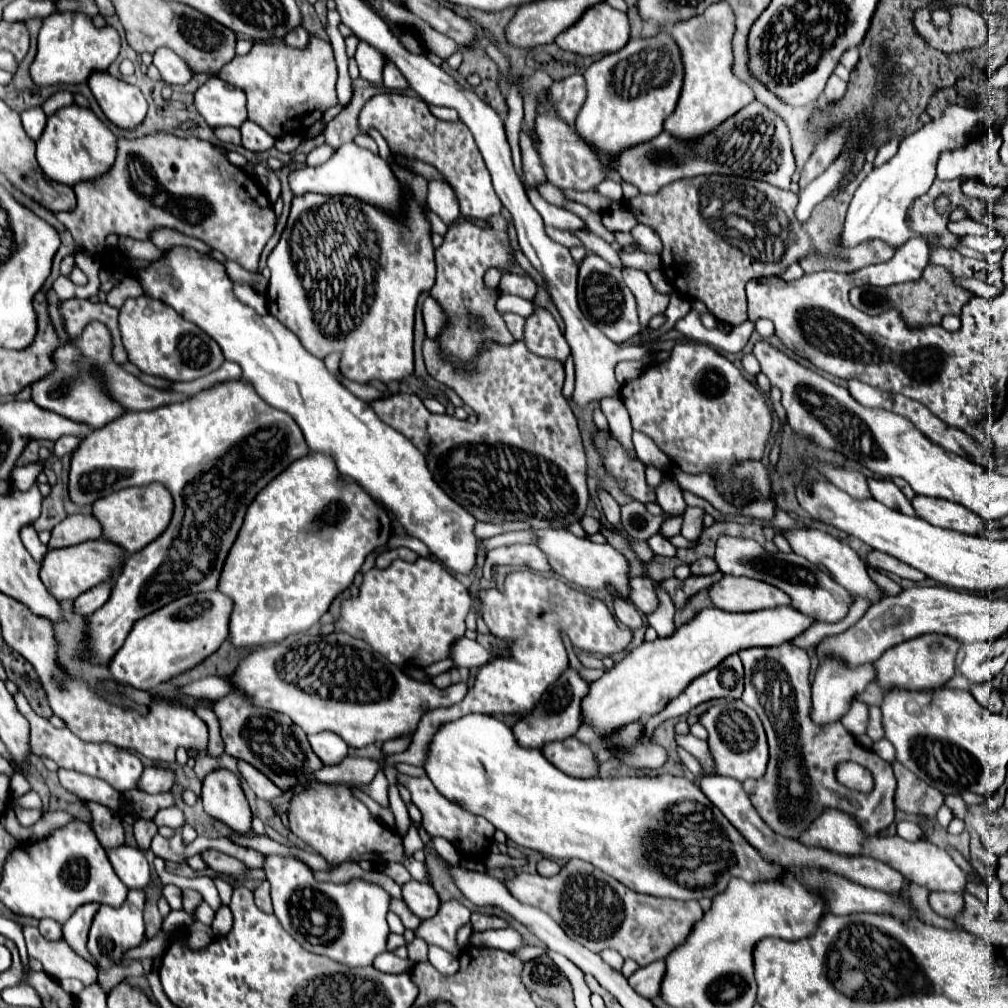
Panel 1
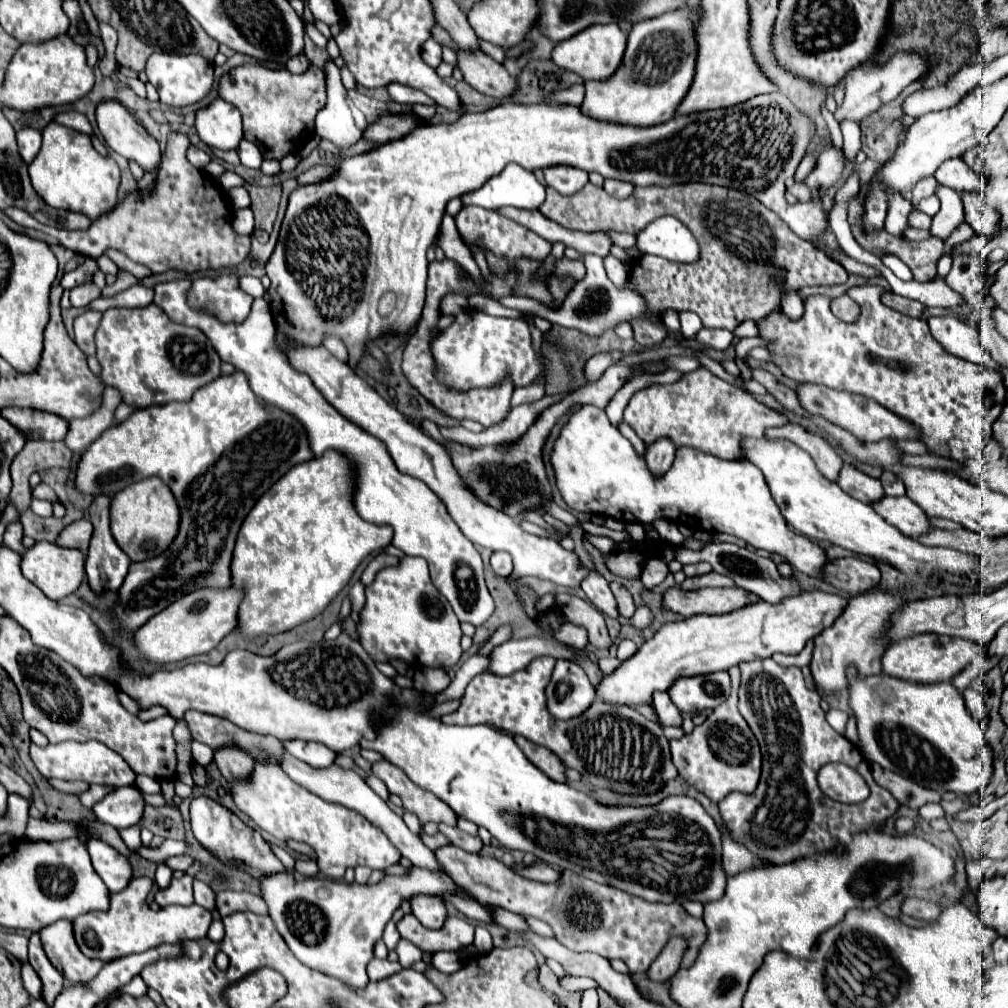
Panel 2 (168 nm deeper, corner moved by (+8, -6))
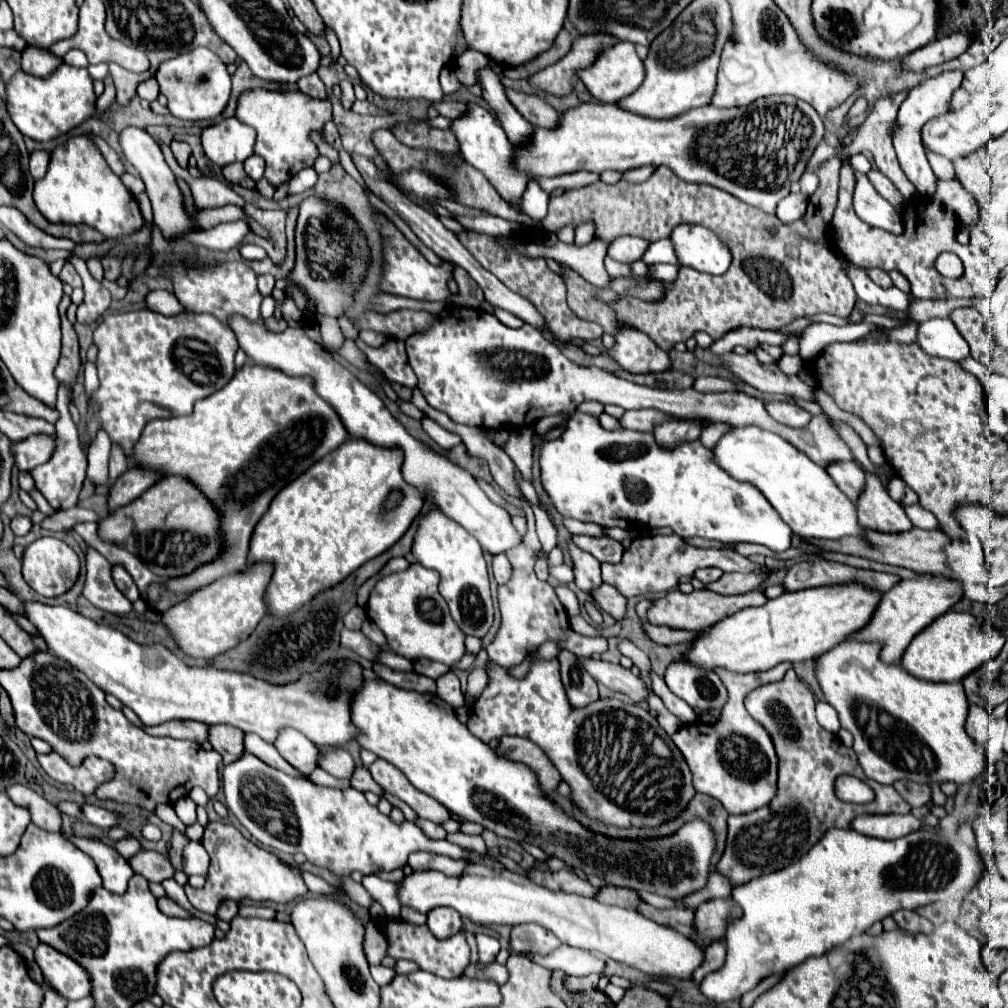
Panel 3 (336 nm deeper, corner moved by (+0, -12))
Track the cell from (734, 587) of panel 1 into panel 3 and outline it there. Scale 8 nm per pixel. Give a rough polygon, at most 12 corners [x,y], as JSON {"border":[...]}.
{"border":[[671,591],[655,599],[647,621],[707,631],[725,617],[759,607],[761,591],[723,597]]}

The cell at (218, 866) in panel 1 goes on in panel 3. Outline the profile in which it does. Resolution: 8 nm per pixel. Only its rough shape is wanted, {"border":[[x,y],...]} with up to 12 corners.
{"border":[[139,851],[129,859],[137,875],[161,883],[173,877],[169,859],[157,851]]}

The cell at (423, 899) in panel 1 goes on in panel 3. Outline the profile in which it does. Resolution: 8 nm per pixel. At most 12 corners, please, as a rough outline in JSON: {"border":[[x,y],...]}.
{"border":[[449,907],[427,913],[427,927],[439,939],[463,929],[461,915]]}

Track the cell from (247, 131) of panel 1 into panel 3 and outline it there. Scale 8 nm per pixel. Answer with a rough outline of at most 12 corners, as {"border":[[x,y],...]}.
{"border":[[259,155],[245,161],[245,171],[253,181],[259,181],[265,163]]}

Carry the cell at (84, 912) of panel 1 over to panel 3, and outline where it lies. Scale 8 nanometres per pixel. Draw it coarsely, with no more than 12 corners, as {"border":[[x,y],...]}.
{"border":[[39,943],[35,961],[67,1001],[91,993],[87,971]]}

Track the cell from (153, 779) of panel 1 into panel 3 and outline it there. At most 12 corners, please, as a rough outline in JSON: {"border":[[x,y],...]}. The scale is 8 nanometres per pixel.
{"border":[[81,805],[83,819],[109,829],[119,823],[119,815],[95,805]]}

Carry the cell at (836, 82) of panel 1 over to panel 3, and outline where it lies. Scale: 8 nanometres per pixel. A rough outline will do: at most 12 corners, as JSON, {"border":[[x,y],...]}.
{"border":[[857,173],[853,207],[861,221],[903,233],[901,215],[866,174]]}

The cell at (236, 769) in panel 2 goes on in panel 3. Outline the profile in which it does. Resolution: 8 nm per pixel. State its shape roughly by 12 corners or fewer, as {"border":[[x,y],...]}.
{"border":[[209,727],[209,743],[233,763],[243,755],[243,731]]}

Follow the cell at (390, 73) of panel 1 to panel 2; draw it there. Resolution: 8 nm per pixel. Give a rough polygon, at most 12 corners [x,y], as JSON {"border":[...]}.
{"border":[[399,83],[387,85],[387,93],[399,103],[425,103],[433,99],[425,93]]}

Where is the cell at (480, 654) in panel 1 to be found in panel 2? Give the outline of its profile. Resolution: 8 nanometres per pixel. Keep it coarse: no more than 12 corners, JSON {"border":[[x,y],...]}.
{"border":[[539,637],[509,639],[489,653],[487,671],[511,675],[533,657],[571,659]]}

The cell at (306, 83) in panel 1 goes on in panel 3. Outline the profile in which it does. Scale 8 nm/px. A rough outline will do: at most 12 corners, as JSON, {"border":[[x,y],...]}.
{"border":[[253,89],[235,117],[277,189],[319,151],[309,133],[331,103],[301,91]]}

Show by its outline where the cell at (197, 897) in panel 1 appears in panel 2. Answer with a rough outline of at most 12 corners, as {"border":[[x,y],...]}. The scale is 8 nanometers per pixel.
{"border":[[193,881],[195,903],[205,909],[215,909],[215,893]]}

